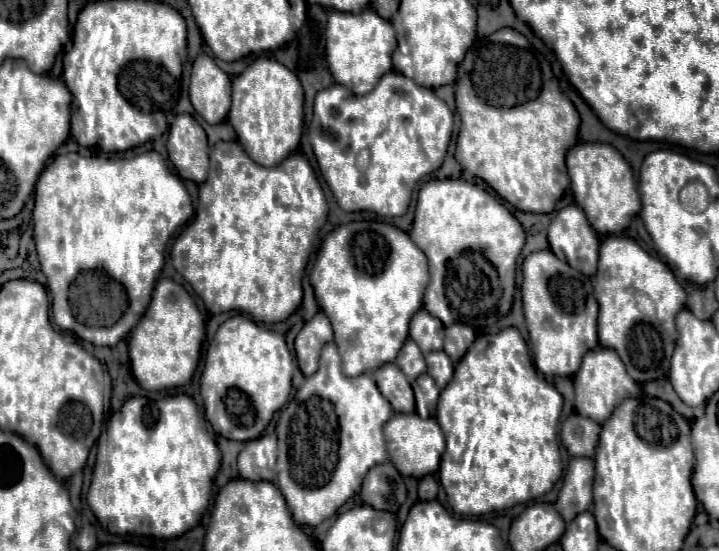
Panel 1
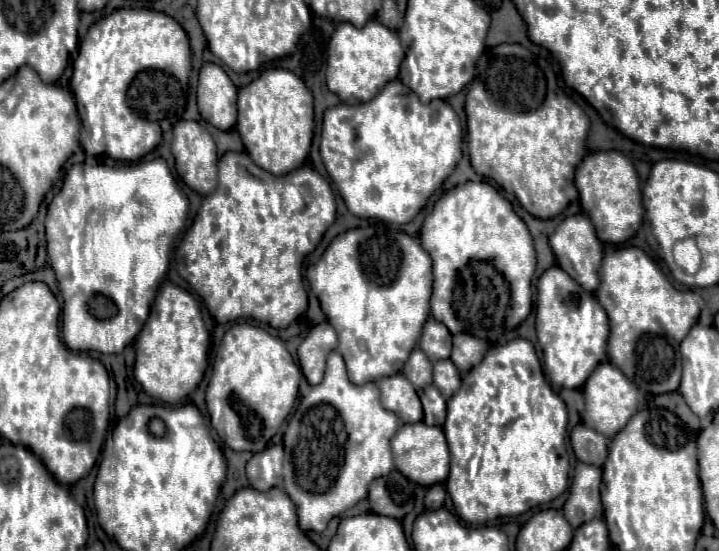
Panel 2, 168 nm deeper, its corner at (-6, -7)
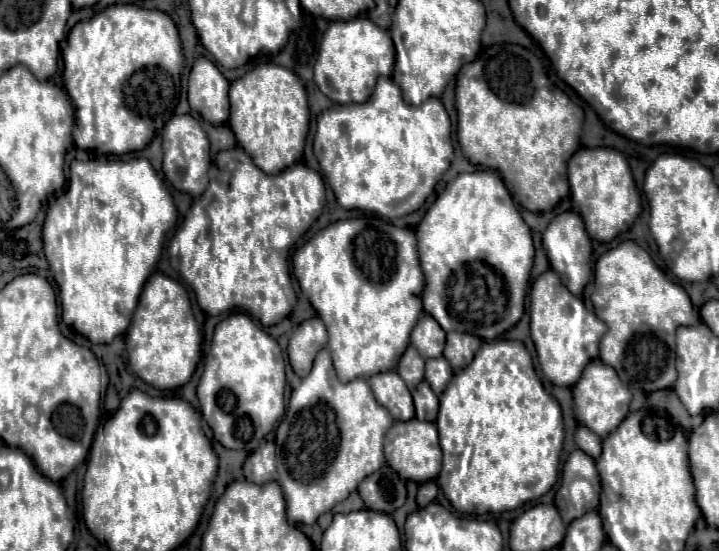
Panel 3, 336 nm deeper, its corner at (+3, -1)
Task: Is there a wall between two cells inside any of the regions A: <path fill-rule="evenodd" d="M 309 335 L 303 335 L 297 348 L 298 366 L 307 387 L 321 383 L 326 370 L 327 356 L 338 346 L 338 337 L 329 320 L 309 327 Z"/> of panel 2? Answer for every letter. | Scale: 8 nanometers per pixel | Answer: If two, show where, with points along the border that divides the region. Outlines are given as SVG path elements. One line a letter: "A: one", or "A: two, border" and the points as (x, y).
A: one

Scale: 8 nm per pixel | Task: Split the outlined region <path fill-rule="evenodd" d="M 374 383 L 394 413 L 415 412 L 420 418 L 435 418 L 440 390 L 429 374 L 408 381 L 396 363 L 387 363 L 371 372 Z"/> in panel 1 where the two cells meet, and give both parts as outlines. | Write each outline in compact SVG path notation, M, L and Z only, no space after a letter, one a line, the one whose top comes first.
M387 363L371 372L374 383L382 396L388 400L394 413L412 413L416 402L412 384L396 363Z
M429 374L419 375L411 382L416 402L415 413L420 418L435 418L440 390Z

